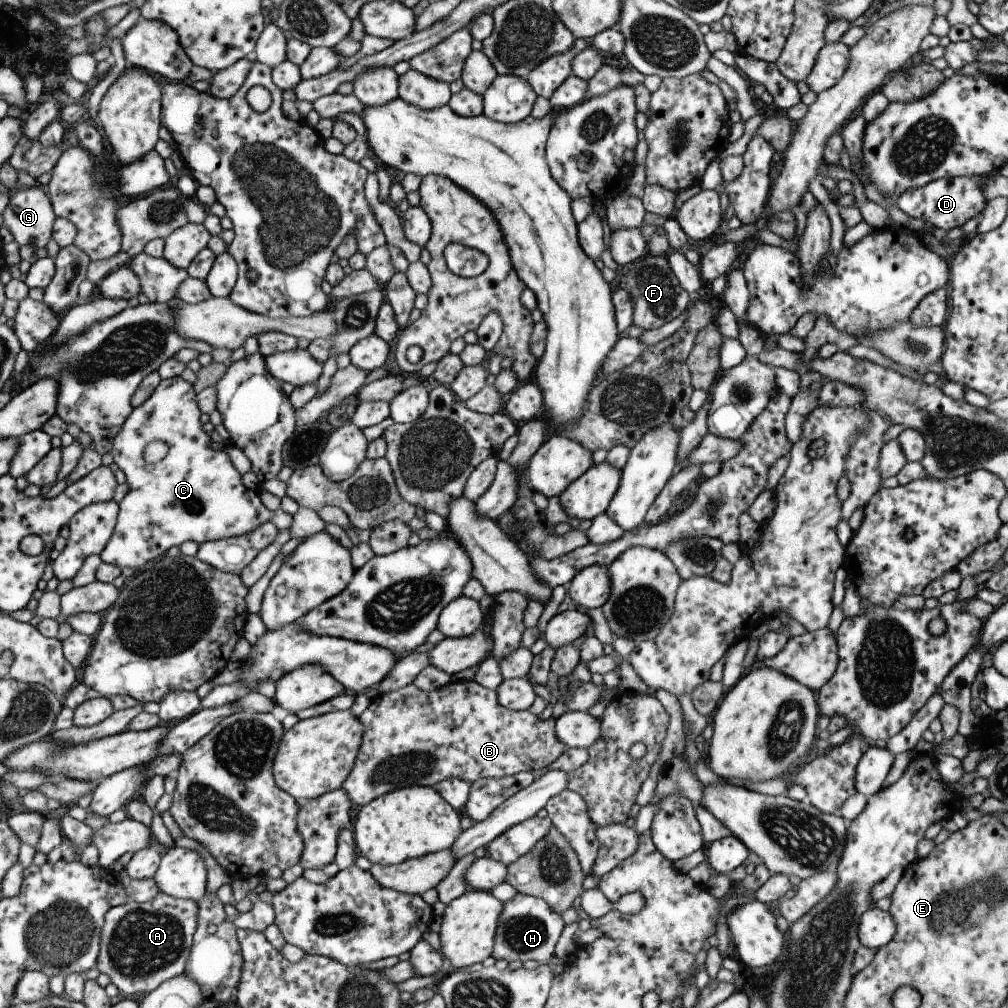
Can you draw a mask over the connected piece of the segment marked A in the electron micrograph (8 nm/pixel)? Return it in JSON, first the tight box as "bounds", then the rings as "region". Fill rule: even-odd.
{"bounds":[94,893,197,996],"region":[[[161,893],[143,903],[128,901],[109,908],[103,916],[94,967],[125,996],[147,995],[159,984],[184,972],[197,914],[196,902]]]}

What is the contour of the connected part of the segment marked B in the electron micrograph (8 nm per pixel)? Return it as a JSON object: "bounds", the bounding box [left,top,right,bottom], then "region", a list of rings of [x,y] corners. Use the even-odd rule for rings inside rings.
{"bounds":[341,678,566,806],"region":[[[479,678],[450,682],[444,688],[422,692],[413,684],[399,690],[380,693],[368,703],[358,717],[361,722],[361,744],[355,763],[341,788],[347,794],[351,806],[365,806],[391,790],[411,786],[433,787],[437,782],[457,778],[473,783],[481,778],[502,778],[521,772],[531,773],[555,761],[566,749],[555,738],[553,724],[558,715],[539,720],[528,710],[512,712],[496,702],[493,690],[483,688]]]}

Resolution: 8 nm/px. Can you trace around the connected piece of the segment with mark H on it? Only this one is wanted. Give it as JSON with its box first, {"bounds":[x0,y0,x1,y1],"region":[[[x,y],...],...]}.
{"bounds":[491,893,565,964],"region":[[[516,893],[511,900],[503,902],[501,916],[497,920],[495,928],[493,950],[491,957],[497,961],[525,962],[533,960],[539,964],[545,964],[554,955],[554,948],[565,924],[557,912],[541,898]]]}

